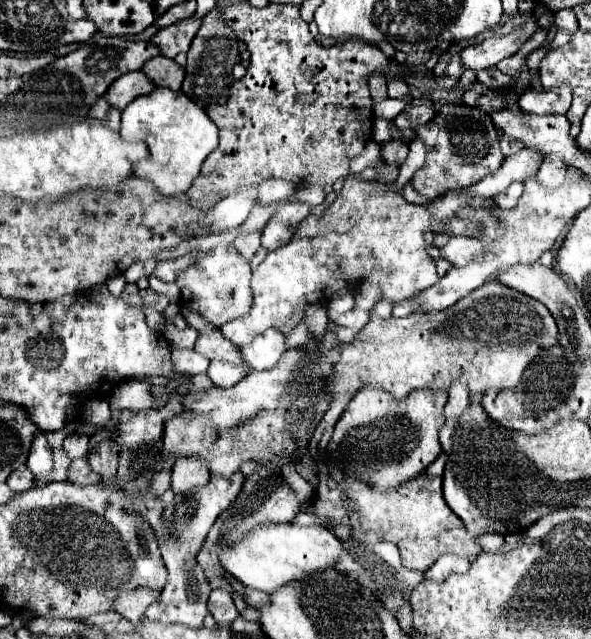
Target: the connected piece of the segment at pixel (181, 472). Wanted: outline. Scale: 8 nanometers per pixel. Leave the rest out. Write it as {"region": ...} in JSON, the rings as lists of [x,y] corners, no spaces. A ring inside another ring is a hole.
{"region":[[[180,457],[172,469],[172,491],[186,493],[194,487],[206,485],[210,479],[208,461],[202,457]]]}

